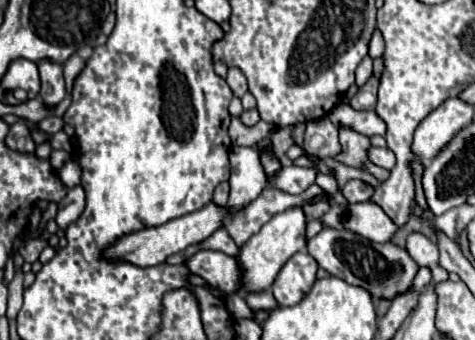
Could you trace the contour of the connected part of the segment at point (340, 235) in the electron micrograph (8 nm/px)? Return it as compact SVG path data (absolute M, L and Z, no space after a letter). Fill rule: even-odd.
M323 228L315 238L307 242L307 252L317 260L317 264L331 276L343 278L347 284L365 288L373 298L393 300L413 288L419 264L409 256L409 252L393 242L375 244L351 230Z

